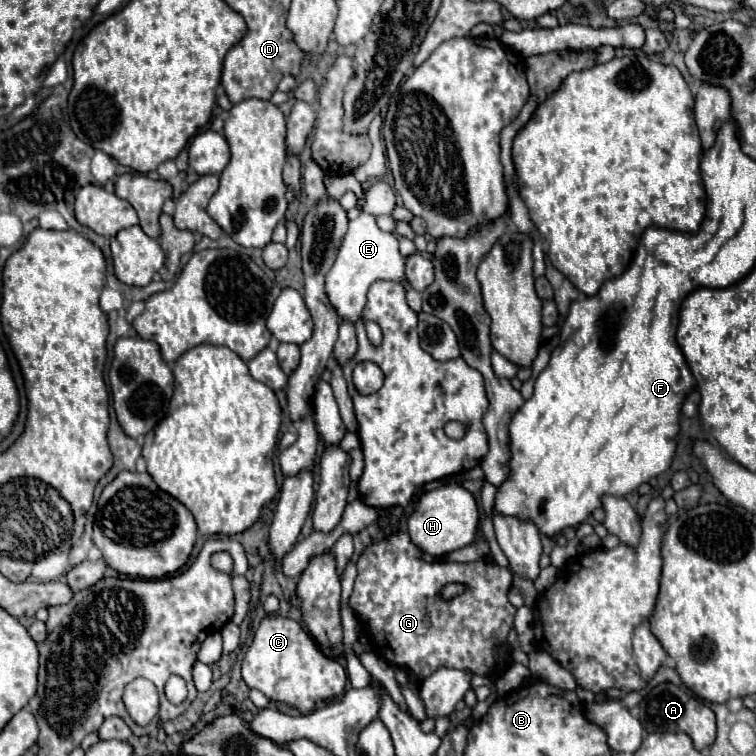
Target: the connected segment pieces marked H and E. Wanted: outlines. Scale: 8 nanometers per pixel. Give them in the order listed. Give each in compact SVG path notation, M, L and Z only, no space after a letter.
M445 484L425 492L407 520L407 532L411 536L411 542L419 550L435 558L445 556L463 546L469 546L477 538L477 526L479 526L479 508L475 504L475 498L459 484Z
M359 214L359 218L349 222L349 230L343 238L343 244L337 252L337 260L325 278L325 290L329 304L337 312L343 322L357 322L361 320L367 290L377 280L405 280L405 256L399 254L399 242L391 232L383 232L377 228L375 218L371 214Z

